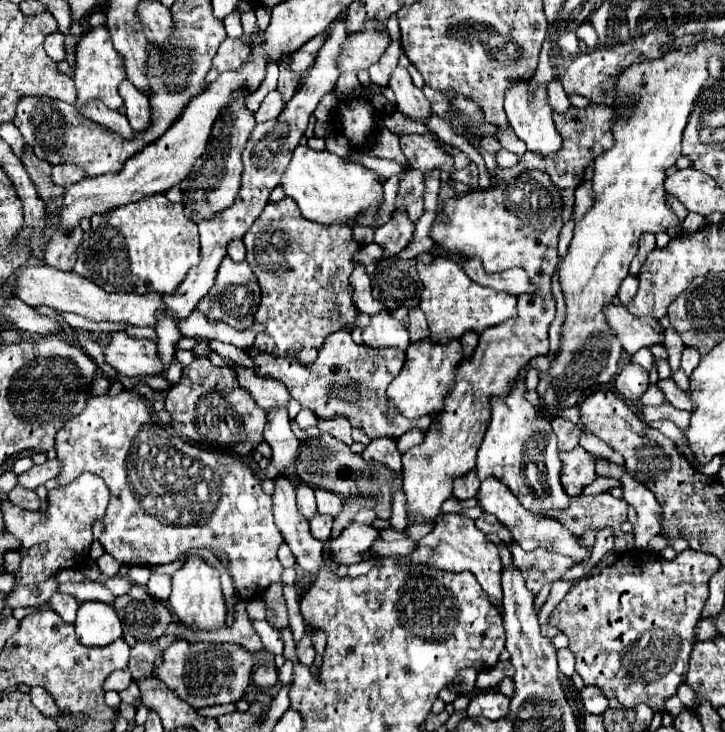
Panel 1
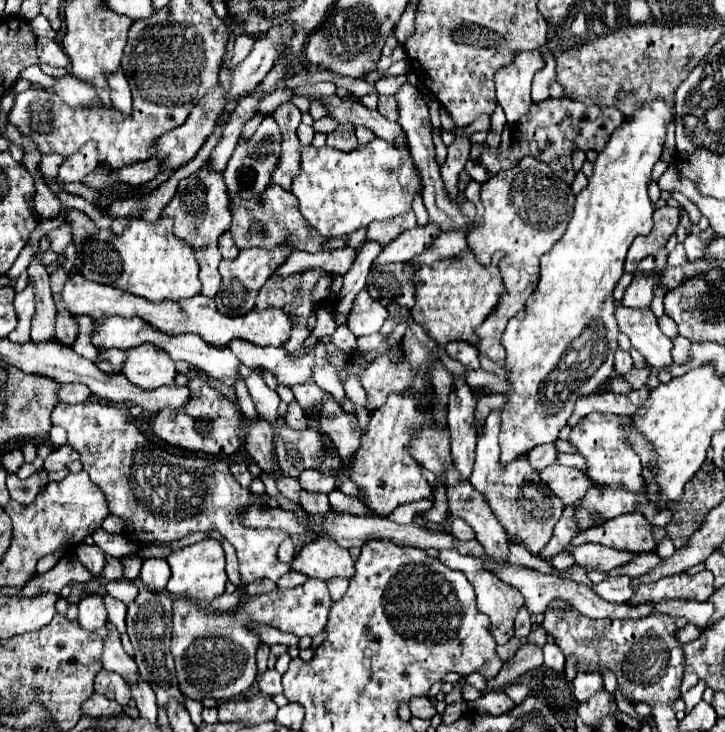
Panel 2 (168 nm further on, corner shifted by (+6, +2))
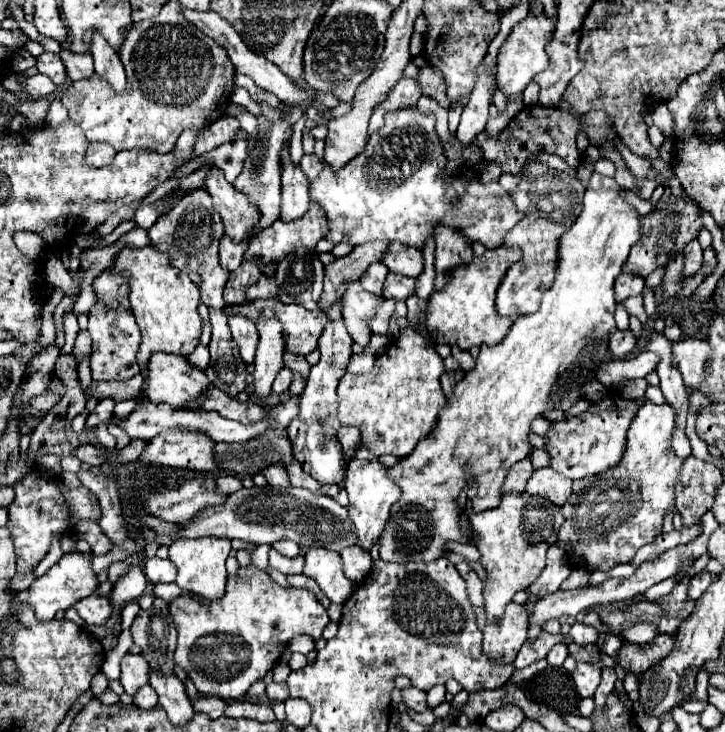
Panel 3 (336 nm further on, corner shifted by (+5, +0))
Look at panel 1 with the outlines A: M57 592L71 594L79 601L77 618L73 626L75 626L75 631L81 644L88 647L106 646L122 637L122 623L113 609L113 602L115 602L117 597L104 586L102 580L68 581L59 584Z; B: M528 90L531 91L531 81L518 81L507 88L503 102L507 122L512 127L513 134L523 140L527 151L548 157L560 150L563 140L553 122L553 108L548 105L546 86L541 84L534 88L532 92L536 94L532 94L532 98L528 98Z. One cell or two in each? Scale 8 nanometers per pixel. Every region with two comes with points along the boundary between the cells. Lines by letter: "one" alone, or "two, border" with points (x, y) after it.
A: two, border (79, 603), (85, 600), (99, 600), (112, 605)
B: one

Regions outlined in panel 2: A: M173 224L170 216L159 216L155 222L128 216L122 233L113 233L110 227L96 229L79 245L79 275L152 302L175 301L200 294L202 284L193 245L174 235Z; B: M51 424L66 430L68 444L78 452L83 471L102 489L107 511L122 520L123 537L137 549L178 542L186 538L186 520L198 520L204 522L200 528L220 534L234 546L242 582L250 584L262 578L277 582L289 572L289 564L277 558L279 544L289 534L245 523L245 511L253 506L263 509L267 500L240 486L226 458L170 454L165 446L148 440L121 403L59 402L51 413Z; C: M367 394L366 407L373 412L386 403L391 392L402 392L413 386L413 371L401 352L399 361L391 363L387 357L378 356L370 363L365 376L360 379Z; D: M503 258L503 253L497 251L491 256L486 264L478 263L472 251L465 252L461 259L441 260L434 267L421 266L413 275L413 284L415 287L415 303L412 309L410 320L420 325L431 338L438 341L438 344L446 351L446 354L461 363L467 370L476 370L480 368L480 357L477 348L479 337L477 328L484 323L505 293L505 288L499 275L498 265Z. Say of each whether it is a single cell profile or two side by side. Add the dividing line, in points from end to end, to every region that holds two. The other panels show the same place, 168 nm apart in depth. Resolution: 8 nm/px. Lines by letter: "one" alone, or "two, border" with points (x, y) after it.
A: one
B: one
C: one
D: two, border (476, 345), (464, 339), (453, 339), (443, 348)

